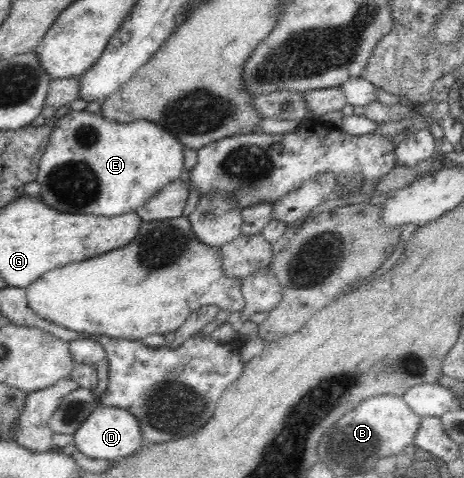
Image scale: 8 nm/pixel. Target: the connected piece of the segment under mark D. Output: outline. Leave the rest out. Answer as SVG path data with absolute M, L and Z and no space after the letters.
M100 404L80 424L80 428L74 432L73 436L74 444L72 448L80 450L84 456L108 459L112 462L130 456L144 445L138 421L130 411Z

